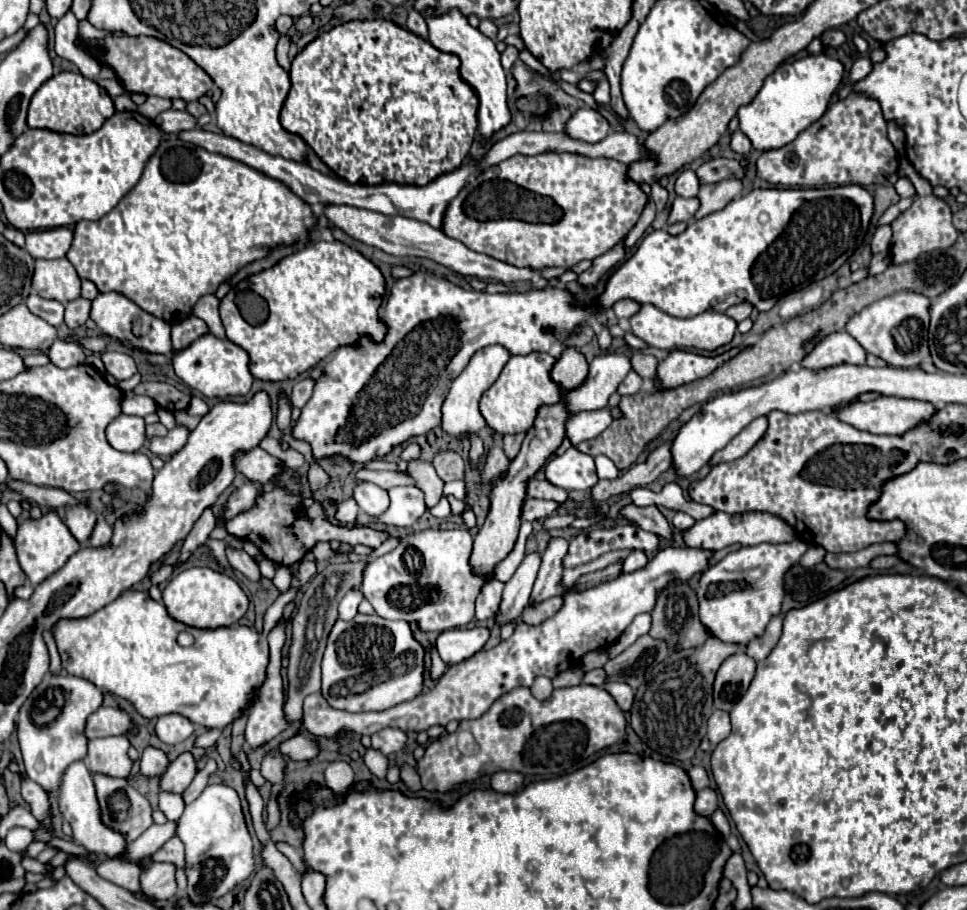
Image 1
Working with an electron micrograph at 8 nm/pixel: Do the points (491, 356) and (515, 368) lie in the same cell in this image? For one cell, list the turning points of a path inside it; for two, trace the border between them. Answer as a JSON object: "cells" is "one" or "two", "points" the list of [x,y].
{"cells":"two","points":[[486,425],[486,420],[483,418],[479,408],[481,396],[497,380],[501,370],[503,370],[512,355]]}

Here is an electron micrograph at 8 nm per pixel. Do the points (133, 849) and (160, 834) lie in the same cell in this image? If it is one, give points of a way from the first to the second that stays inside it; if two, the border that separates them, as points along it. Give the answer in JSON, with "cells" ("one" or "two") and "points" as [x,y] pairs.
{"cells":"one","points":[[146,841]]}

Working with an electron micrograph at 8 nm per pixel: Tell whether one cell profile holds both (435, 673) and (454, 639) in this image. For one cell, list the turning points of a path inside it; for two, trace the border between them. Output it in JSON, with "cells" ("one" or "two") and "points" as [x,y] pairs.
{"cells":"two","points":[[435,646],[438,649],[439,656],[447,665]]}

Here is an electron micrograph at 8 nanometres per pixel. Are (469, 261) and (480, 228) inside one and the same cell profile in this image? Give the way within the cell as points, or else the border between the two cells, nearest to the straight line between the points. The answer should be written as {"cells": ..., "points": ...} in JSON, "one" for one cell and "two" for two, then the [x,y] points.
{"cells":"two","points":[[442,229],[449,238],[459,240],[469,250],[486,254],[491,256],[491,258],[508,262],[519,268],[532,268],[540,271]]}

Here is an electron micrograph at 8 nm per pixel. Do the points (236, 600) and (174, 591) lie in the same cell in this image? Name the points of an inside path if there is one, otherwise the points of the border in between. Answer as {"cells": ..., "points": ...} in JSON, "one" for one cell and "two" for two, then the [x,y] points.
{"cells":"one","points":[[204,580]]}

